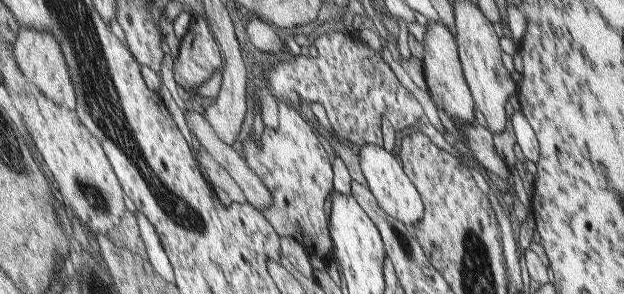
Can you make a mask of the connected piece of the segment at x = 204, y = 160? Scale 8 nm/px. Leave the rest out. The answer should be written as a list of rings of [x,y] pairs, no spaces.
[[[201,147],[197,151],[197,156],[199,163],[205,170],[205,180],[212,188],[221,188],[235,204],[246,203],[241,188],[237,186],[237,183],[231,178],[230,174],[227,174],[224,168],[221,168]]]

